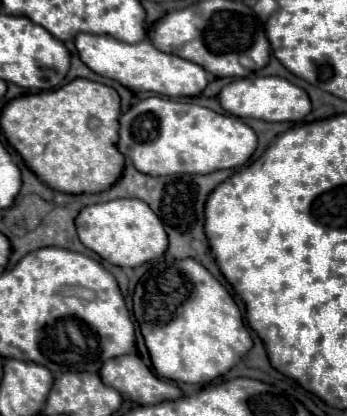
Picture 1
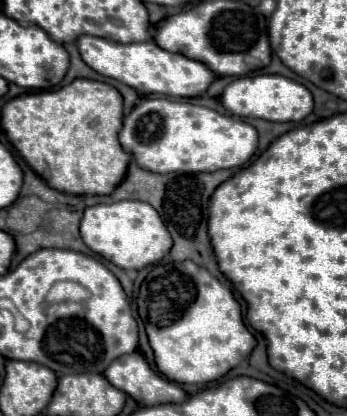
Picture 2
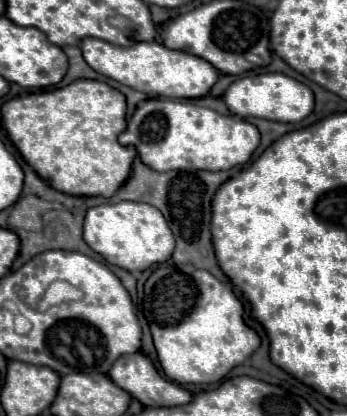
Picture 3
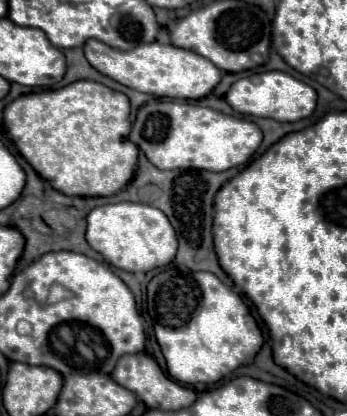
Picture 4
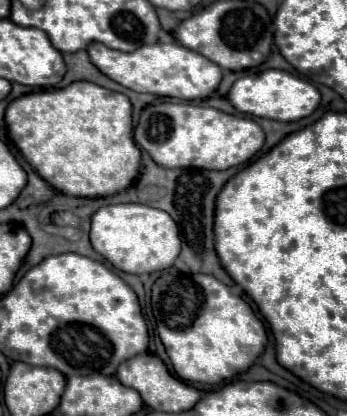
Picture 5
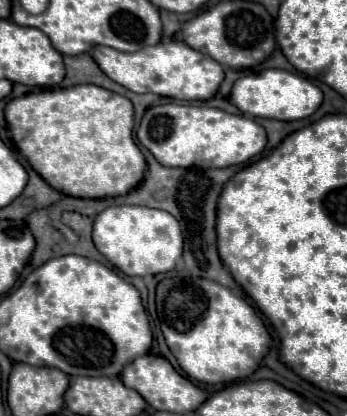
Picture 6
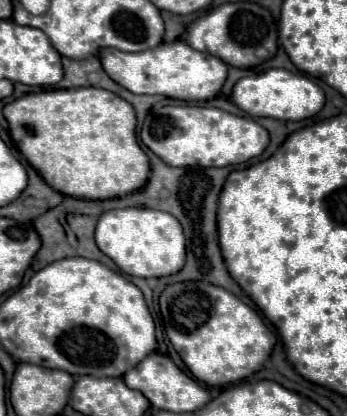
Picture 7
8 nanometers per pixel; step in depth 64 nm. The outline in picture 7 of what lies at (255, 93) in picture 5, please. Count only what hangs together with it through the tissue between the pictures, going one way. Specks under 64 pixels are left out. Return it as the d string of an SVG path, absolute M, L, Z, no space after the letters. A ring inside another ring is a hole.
M268 68L260 74L240 78L232 90L232 102L254 118L304 120L318 114L324 106L324 92L304 74L294 74L282 68Z

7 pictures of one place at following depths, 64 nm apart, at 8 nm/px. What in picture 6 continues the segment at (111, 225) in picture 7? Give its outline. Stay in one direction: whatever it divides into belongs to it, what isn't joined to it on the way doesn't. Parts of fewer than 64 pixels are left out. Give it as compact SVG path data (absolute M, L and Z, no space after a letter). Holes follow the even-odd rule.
M108 206L94 218L92 240L98 252L128 276L162 274L176 268L182 256L182 232L176 218L164 210L146 206Z

